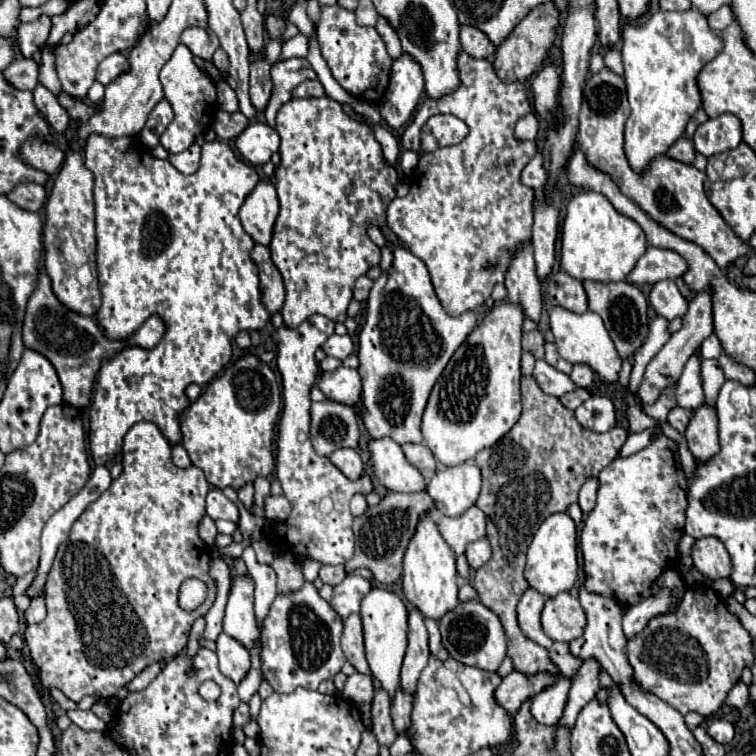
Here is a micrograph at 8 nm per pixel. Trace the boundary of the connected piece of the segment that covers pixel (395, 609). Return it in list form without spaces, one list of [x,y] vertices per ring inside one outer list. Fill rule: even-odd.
[[[372,589],[362,599],[362,623],[364,623],[364,643],[366,643],[366,659],[372,675],[382,683],[382,689],[394,697],[400,685],[400,667],[406,653],[406,633],[408,633],[408,611],[402,599],[386,589]]]

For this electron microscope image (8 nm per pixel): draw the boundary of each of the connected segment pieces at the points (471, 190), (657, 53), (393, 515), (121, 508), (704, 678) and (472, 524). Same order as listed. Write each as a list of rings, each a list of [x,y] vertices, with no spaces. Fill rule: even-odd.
[[[464,51],[458,55],[458,69],[460,69],[460,87],[438,101],[424,99],[418,107],[412,123],[406,127],[402,135],[402,147],[410,151],[418,151],[418,171],[412,175],[412,187],[416,191],[408,191],[406,197],[394,199],[386,211],[388,227],[398,235],[408,249],[424,261],[430,271],[434,291],[446,309],[448,315],[456,317],[464,311],[474,311],[480,307],[492,293],[496,283],[504,281],[504,271],[510,263],[510,257],[520,241],[530,241],[532,237],[532,213],[534,213],[534,191],[520,183],[520,171],[524,165],[536,155],[534,141],[516,141],[514,139],[514,125],[520,117],[532,111],[524,85],[504,83],[498,79],[494,65],[490,59],[472,59]],[[436,113],[452,113],[462,119],[470,133],[460,145],[452,145],[446,149],[436,151],[422,151],[420,149],[420,129],[422,125]]]
[[[696,9],[658,11],[622,25],[622,63],[630,101],[624,149],[634,171],[646,171],[656,155],[666,153],[682,137],[686,123],[702,105],[698,73],[722,45],[722,35],[710,29],[706,15]]]
[[[390,493],[380,505],[368,507],[362,517],[354,519],[354,535],[356,535],[356,553],[350,561],[346,561],[346,571],[354,571],[366,567],[374,573],[374,579],[380,583],[394,583],[402,575],[402,557],[408,541],[414,535],[420,513],[434,509],[434,501],[428,493]]]
[[[140,421],[136,423],[128,433],[126,433],[123,446],[122,457],[128,457],[128,459],[122,459],[122,465],[124,465],[124,471],[118,479],[112,481],[110,489],[104,491],[98,501],[90,503],[84,513],[74,521],[72,525],[72,531],[70,531],[70,539],[66,543],[62,543],[58,547],[58,553],[56,553],[56,559],[52,563],[52,569],[46,577],[46,609],[48,609],[48,615],[42,623],[38,625],[28,625],[26,627],[26,633],[24,633],[24,639],[30,647],[30,655],[34,659],[34,663],[38,665],[40,669],[40,681],[46,689],[50,687],[56,687],[60,689],[68,699],[72,701],[80,701],[84,695],[96,695],[96,697],[114,697],[116,691],[124,685],[128,685],[144,667],[148,667],[150,663],[156,663],[156,661],[164,661],[164,659],[170,659],[170,657],[176,657],[178,653],[182,653],[182,649],[186,647],[188,643],[188,633],[190,633],[190,627],[192,623],[198,619],[198,617],[204,617],[208,613],[208,609],[212,607],[214,599],[216,599],[216,581],[210,577],[208,569],[210,569],[210,547],[198,537],[198,523],[200,519],[206,515],[206,507],[204,507],[204,499],[206,499],[206,493],[210,489],[202,469],[198,467],[188,467],[188,469],[178,469],[174,463],[172,463],[172,457],[170,457],[170,443],[168,439],[162,435],[162,431],[150,423],[150,421]],[[188,577],[196,577],[200,581],[204,581],[208,585],[208,597],[206,601],[202,603],[202,607],[198,607],[196,611],[188,613],[184,609],[180,609],[178,605],[178,589],[182,585],[184,579]]]
[[[688,589],[678,605],[678,613],[672,613],[670,617],[650,619],[642,633],[628,639],[626,649],[630,665],[634,667],[634,677],[642,689],[654,693],[664,703],[678,709],[682,715],[690,711],[696,711],[704,717],[716,713],[724,705],[728,691],[740,681],[742,669],[754,663],[754,643],[750,633],[734,615],[726,611],[724,601],[716,599],[716,593],[712,589]]]
[[[474,505],[456,519],[440,517],[438,529],[446,543],[452,547],[452,551],[456,555],[462,555],[468,543],[486,535],[486,515]]]

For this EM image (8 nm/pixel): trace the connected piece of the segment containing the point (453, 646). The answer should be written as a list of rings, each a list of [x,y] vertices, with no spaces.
[[[478,599],[458,603],[450,613],[446,613],[446,617],[442,617],[442,621],[438,621],[438,625],[442,633],[442,645],[452,659],[490,673],[498,671],[502,659],[506,657],[506,635],[500,619]]]

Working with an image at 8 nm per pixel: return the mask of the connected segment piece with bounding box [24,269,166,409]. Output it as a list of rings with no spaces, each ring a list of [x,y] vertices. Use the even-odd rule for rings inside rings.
[[[40,269],[38,285],[28,299],[26,319],[24,319],[24,345],[42,353],[44,357],[48,357],[48,361],[54,365],[54,369],[60,377],[60,383],[64,387],[66,403],[78,405],[78,409],[88,407],[92,387],[94,387],[98,369],[100,369],[104,359],[114,357],[124,347],[136,345],[136,347],[142,347],[142,349],[154,349],[158,345],[158,341],[164,337],[164,333],[166,333],[164,321],[158,315],[152,315],[144,321],[144,325],[136,333],[132,333],[132,337],[128,337],[124,341],[108,339],[92,317],[78,315],[78,313],[66,309],[56,299],[56,295],[52,293],[52,287],[50,287],[50,279],[44,273],[44,269]]]

